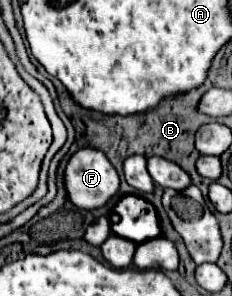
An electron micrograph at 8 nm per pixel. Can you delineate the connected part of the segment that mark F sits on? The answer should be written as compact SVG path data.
M81 148L67 162L65 190L77 208L101 208L119 190L119 174L101 150Z

